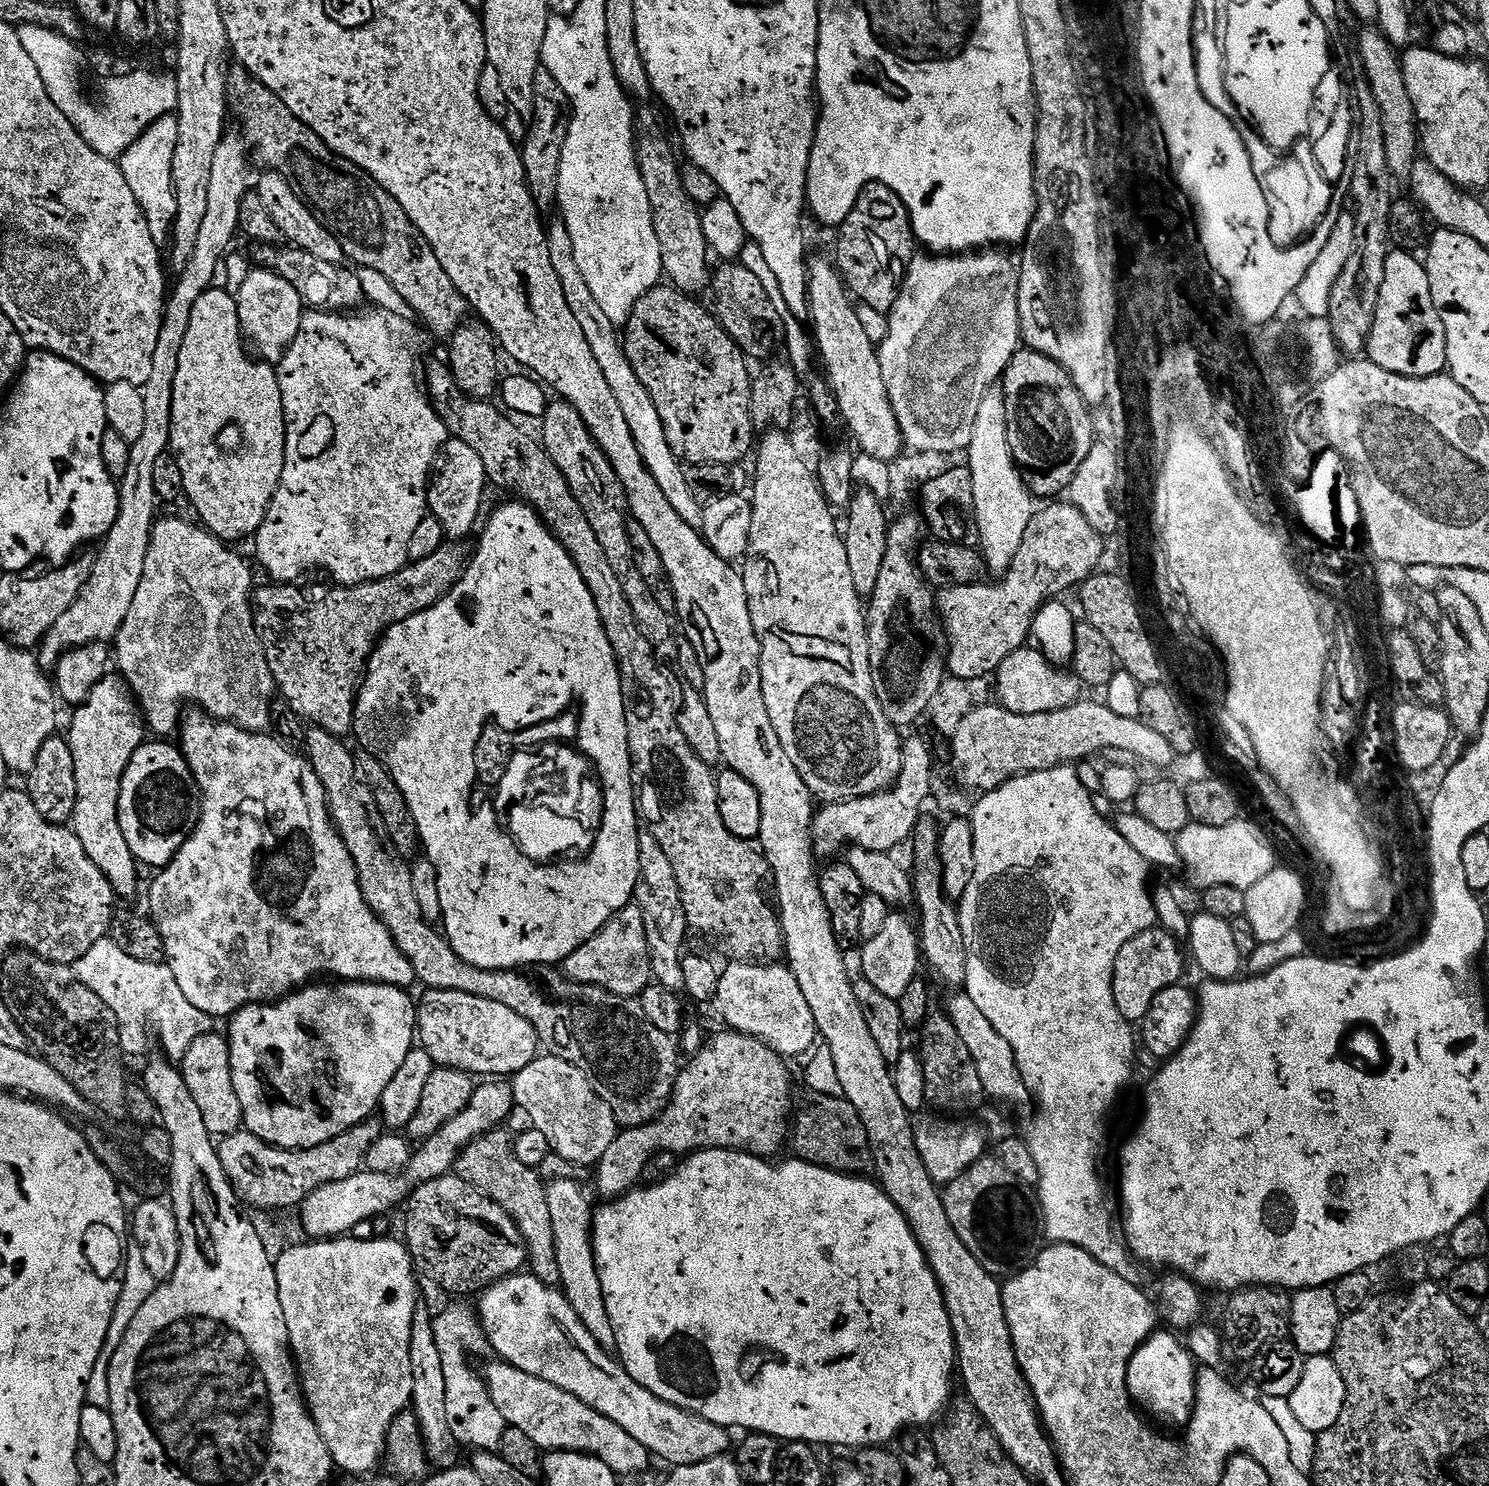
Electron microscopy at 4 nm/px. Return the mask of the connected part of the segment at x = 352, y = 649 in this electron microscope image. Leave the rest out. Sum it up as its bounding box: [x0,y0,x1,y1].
[252,542,470,738]

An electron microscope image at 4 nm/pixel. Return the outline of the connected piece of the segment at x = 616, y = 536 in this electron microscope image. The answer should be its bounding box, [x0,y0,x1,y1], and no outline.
[538,399,677,661]

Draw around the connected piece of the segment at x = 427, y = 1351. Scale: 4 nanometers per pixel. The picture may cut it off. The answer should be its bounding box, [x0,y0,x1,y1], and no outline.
[410,1306,461,1470]

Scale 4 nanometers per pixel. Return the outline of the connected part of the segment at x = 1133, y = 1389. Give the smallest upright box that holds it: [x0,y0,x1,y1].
[1128,1330,1198,1426]

